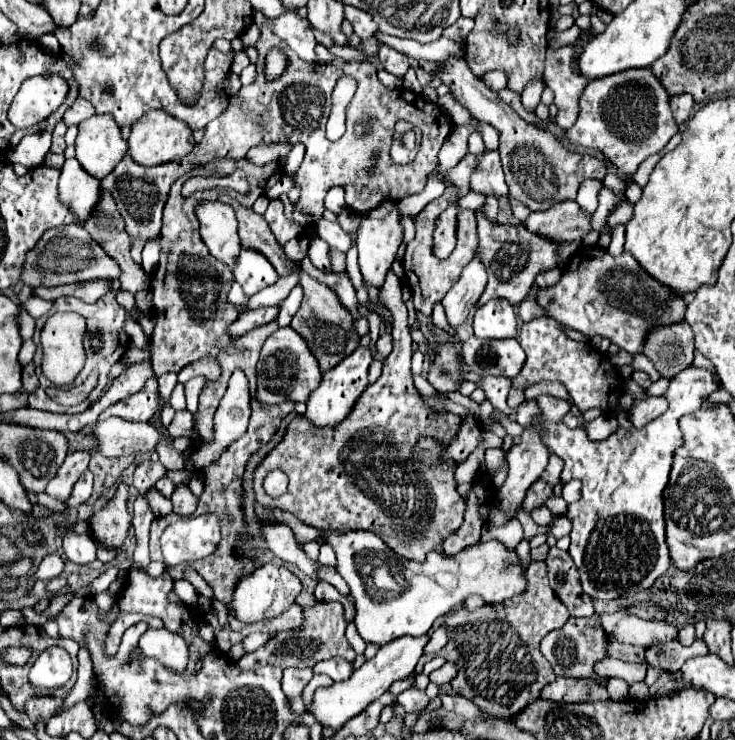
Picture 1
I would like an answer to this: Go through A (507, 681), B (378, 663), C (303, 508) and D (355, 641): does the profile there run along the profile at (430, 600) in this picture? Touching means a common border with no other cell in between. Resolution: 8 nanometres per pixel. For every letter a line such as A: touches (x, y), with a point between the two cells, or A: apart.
A: touches (512, 597)
B: touches (404, 635)
C: touches (385, 544)
D: touches (359, 633)

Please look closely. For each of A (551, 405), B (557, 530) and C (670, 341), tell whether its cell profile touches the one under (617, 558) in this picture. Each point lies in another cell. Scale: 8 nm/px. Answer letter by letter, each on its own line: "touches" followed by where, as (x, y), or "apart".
A: touches (550, 420)
B: touches (570, 524)
C: touches (680, 371)

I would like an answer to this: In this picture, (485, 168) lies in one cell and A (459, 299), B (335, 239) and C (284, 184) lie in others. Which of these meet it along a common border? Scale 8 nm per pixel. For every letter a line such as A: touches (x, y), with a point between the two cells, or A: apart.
A: apart
B: apart
C: apart

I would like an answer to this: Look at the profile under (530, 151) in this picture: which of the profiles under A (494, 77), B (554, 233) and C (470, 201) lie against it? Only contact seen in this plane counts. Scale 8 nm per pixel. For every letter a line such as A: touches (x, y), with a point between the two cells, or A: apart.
A: touches (488, 85)
B: touches (553, 205)
C: apart

